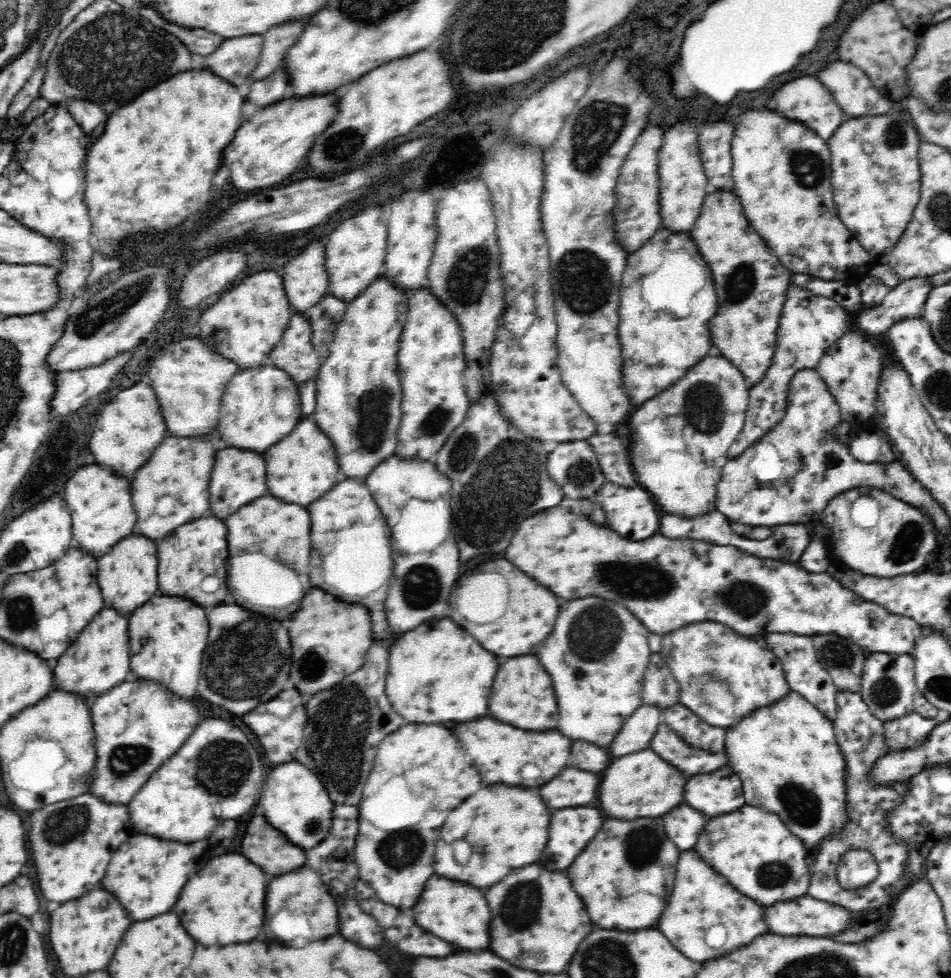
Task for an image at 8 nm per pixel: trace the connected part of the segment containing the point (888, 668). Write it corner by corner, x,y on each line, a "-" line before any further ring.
877,652
866,658
859,690
870,712
881,721
901,719
914,712
914,698
918,695
914,676
914,659
909,654

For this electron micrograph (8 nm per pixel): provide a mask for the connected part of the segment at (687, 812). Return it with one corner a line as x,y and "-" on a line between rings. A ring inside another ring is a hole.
678,806
674,808
674,812
664,816
664,826
666,826
668,838
680,850
690,850
696,846
700,832
704,830
708,820
710,820
708,816
704,816
702,812
690,806

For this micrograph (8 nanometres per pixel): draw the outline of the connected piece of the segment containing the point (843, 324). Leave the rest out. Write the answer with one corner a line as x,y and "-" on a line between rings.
792,284
786,297
785,307
782,308
779,320
777,347
769,371
760,384
750,388
749,407
747,408
745,424
740,435
728,448
729,459
740,456
763,434
770,431
783,418
786,408
787,393
791,378
803,369
816,369
827,348
830,348
839,338
848,332
850,322
848,314
838,301
816,296

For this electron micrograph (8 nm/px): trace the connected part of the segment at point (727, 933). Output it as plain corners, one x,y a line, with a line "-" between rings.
696,850
680,854
675,872
674,890
658,928
674,944
674,948
684,952
690,960
708,962
726,956
736,948
748,946
756,936
768,932
764,922
764,906
730,886
728,880
714,872

